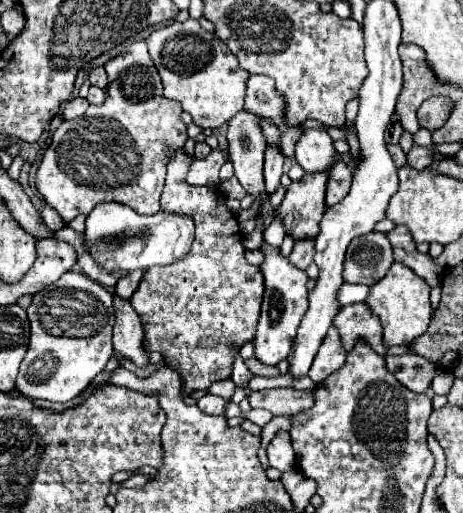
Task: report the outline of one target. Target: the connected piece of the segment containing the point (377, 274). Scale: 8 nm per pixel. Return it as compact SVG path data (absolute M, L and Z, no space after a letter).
M372 231L350 243L344 261L344 281L374 285L386 275L392 263L394 259L388 237Z

